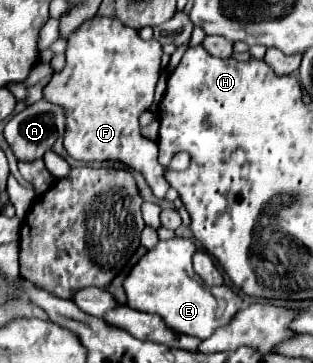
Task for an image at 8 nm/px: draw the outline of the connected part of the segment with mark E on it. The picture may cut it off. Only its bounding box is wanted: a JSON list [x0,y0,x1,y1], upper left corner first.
[125,237,241,339]

